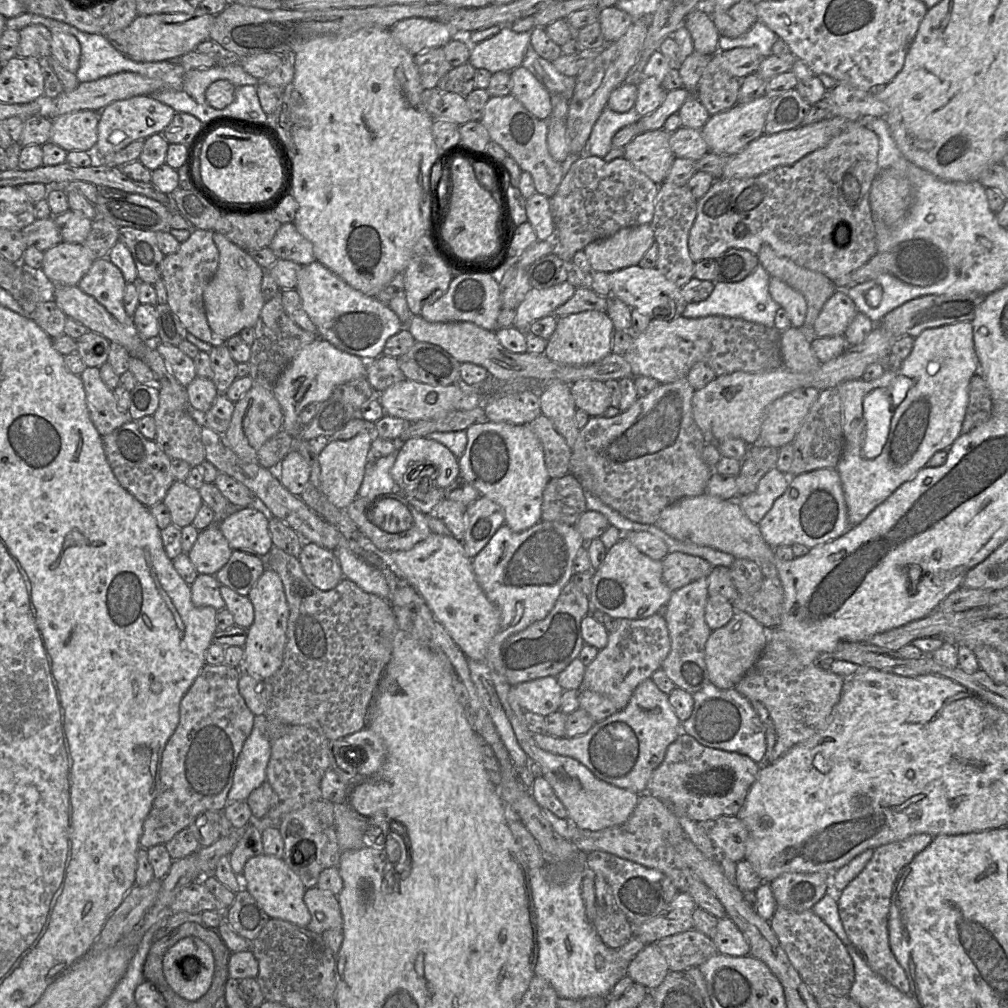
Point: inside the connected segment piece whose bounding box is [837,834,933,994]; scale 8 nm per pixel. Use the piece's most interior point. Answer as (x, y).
(863, 905)

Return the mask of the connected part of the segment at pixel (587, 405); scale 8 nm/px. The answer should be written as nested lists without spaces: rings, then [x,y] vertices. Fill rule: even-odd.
[[[581,379],[570,384],[570,389],[576,407],[590,417],[603,416],[611,406],[610,392],[602,381]]]

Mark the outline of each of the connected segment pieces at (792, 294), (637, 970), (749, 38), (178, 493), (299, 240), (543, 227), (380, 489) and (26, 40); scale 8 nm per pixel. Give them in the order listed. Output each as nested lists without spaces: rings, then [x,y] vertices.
[[[770,277],[769,293],[772,299],[784,309],[793,327],[803,328],[807,315],[804,296],[776,277]]]
[[[650,944],[630,962],[627,975],[635,984],[652,991],[663,982],[669,971],[664,955],[656,944]]]
[[[756,21],[743,35],[736,38],[719,37],[719,51],[734,48],[756,48],[765,58],[772,55],[772,46],[779,37],[760,21]]]
[[[174,481],[163,501],[175,526],[183,528],[192,524],[203,501],[199,491],[184,482]]]
[[[293,223],[282,224],[269,248],[278,259],[290,260],[299,265],[316,261],[313,245],[298,232]]]
[[[535,192],[525,204],[528,222],[535,230],[538,240],[551,240],[554,236],[554,222],[550,210],[550,200]]]
[[[397,450],[386,457],[367,462],[358,497],[376,497],[397,491],[396,484],[390,474],[396,457]]]
[[[42,24],[28,25],[19,30],[20,41],[17,55],[45,60],[51,55],[52,32]]]

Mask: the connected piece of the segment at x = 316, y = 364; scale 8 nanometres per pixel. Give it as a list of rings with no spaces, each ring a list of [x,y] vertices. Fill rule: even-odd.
[[[322,338],[304,346],[291,360],[283,371],[272,392],[283,411],[282,431],[293,437],[291,449],[297,451],[306,460],[310,467],[309,481],[320,491],[321,468],[318,455],[310,447],[308,441],[301,437],[301,428],[298,415],[302,409],[313,403],[318,404],[327,400],[341,384],[358,378],[366,377],[367,362],[358,356],[348,354],[334,347]]]

